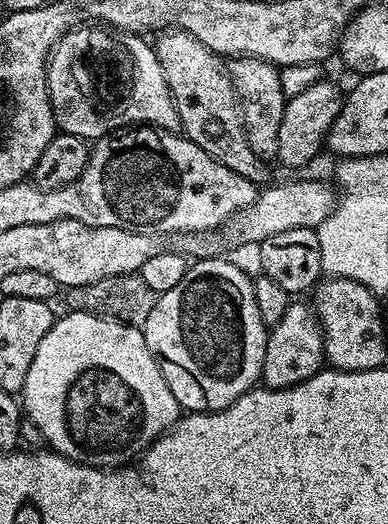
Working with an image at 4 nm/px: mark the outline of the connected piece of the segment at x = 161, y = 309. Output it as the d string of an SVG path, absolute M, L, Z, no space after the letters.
M227 256L192 261L185 276L181 276L181 284L156 297L153 312L149 312L149 320L145 320L141 329L149 352L153 352L159 362L165 384L169 384L169 392L173 392L184 411L224 410L260 381L269 327L261 320L261 312L257 312L252 275L247 275Z

